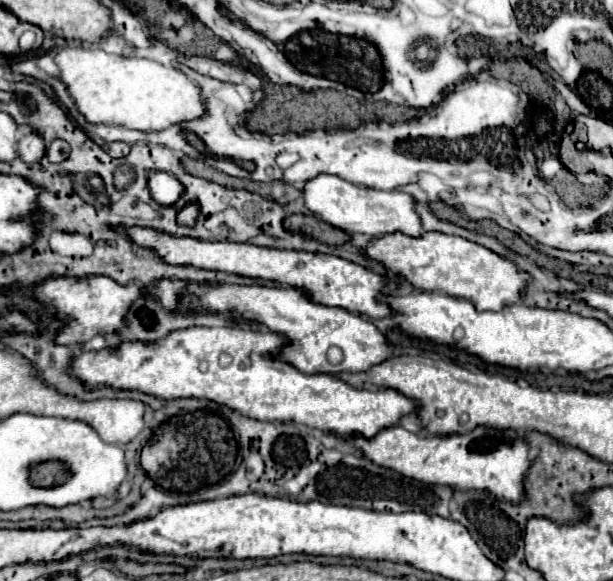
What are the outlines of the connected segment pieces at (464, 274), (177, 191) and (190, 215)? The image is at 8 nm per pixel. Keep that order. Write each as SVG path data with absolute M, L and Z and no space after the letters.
M396 231L370 239L368 245L360 249L360 253L372 261L382 263L392 275L402 277L416 289L444 291L450 297L468 299L480 311L498 311L504 303L520 303L530 279L528 273L518 271L512 261L492 253L490 249L444 233L422 233L420 237L410 237Z
M152 171L148 175L148 189L152 199L164 207L174 205L184 193L184 185L172 173L166 171Z
M190 203L190 205L186 205L180 213L178 213L178 223L182 223L182 225L194 225L196 223L196 217L198 217L198 205L196 203Z

